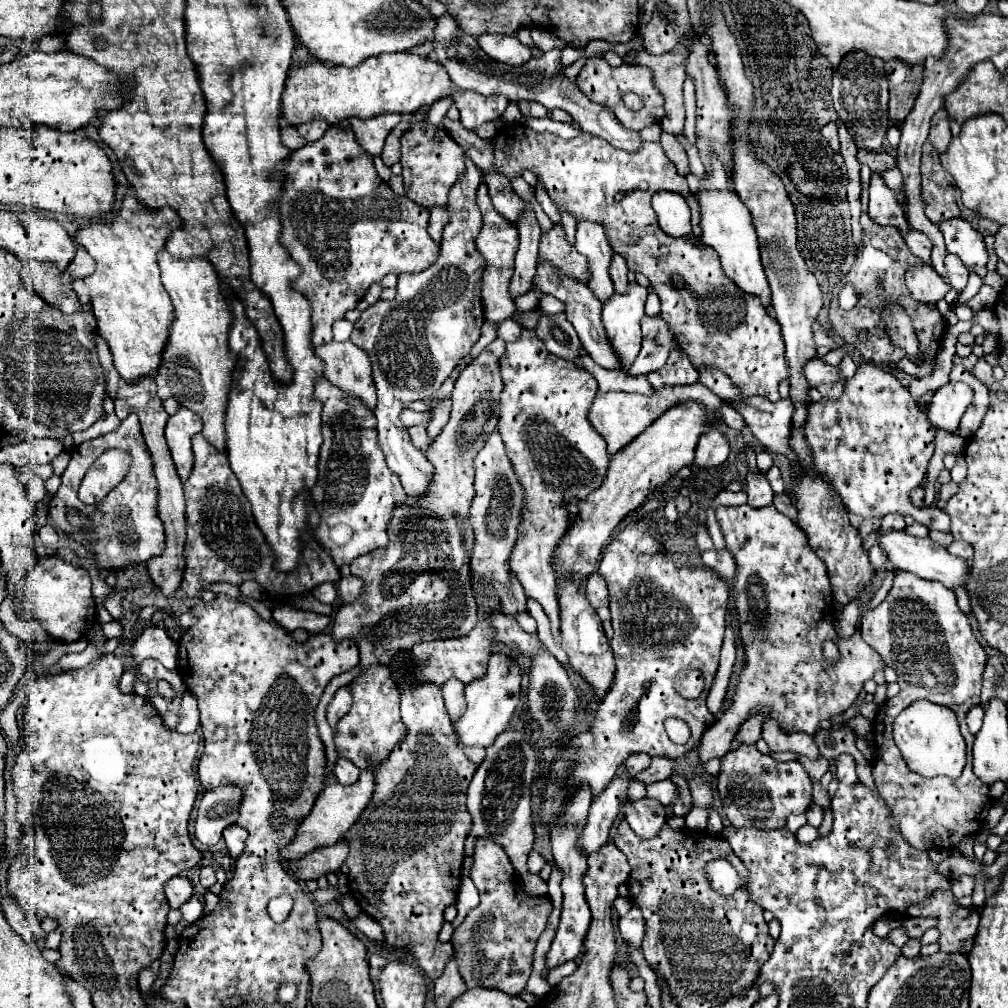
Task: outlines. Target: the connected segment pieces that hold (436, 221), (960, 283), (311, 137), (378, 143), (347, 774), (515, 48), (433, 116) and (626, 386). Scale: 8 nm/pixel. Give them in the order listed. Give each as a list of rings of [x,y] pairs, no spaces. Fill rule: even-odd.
[[[434,208],[434,210],[432,210],[432,216],[430,216],[428,232],[430,232],[430,236],[432,236],[436,242],[440,242],[440,238],[442,238],[442,228],[444,228],[446,222],[448,222],[448,210],[446,210],[446,208]]]
[[[952,254],[946,256],[944,264],[946,264],[946,278],[948,278],[950,286],[956,288],[958,292],[962,292],[968,282],[968,268],[962,264],[962,260],[958,256],[952,256]]]
[[[314,120],[314,122],[302,124],[302,126],[298,128],[298,134],[300,134],[304,140],[314,142],[314,140],[320,140],[320,138],[322,138],[322,134],[326,132],[326,128],[328,128],[328,124],[324,124],[322,120]]]
[[[380,116],[380,118],[368,118],[368,120],[360,120],[360,118],[352,118],[348,120],[358,144],[370,154],[370,156],[380,156],[382,148],[384,148],[384,140],[388,136],[388,132],[402,120],[402,116]]]
[[[340,758],[334,766],[334,776],[338,778],[340,784],[344,786],[350,786],[350,784],[356,784],[358,782],[358,776],[360,776],[360,770],[346,758]]]
[[[484,34],[478,38],[480,48],[496,62],[520,66],[526,64],[532,58],[532,52],[528,46],[520,44],[516,36],[496,36],[496,34]]]
[[[446,96],[446,98],[436,100],[436,102],[432,104],[432,108],[430,108],[430,114],[428,114],[428,118],[426,118],[427,122],[437,127],[440,122],[442,122],[442,118],[446,116],[450,106],[452,106],[452,96]]]
[[[586,352],[580,354],[580,364],[582,364],[582,368],[586,368],[596,378],[600,392],[608,392],[608,390],[626,390],[626,392],[640,392],[640,394],[652,392],[652,386],[648,384],[648,380],[644,376],[632,378],[632,376],[620,374],[616,370],[604,370]]]

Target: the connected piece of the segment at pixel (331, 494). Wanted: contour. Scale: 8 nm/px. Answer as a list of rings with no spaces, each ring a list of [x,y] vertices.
[[[326,378],[316,380],[314,398],[324,404],[322,408],[322,446],[318,456],[318,478],[314,488],[308,490],[308,500],[314,504],[314,510],[320,514],[320,522],[312,526],[314,538],[328,550],[336,566],[350,564],[354,558],[368,554],[378,548],[386,548],[388,544],[388,520],[392,516],[392,510],[396,504],[404,504],[406,492],[400,488],[400,480],[396,480],[396,474],[390,472],[386,466],[386,456],[378,444],[378,432],[376,432],[376,416],[364,404],[360,404],[354,396],[348,396],[340,392],[334,384],[330,384]]]

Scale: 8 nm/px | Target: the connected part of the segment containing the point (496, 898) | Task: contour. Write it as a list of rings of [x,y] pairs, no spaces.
[[[476,840],[472,858],[470,878],[480,890],[480,904],[452,934],[458,972],[468,988],[498,988],[506,994],[520,994],[530,978],[536,940],[548,924],[552,902],[548,896],[532,898],[516,886],[516,872],[494,840]]]

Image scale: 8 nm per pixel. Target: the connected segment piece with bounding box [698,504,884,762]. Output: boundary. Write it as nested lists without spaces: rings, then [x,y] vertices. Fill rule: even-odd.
[[[748,504],[742,506],[718,506],[716,520],[724,534],[726,548],[732,552],[736,560],[736,578],[734,578],[734,594],[736,594],[736,610],[740,622],[740,638],[744,642],[746,652],[746,668],[742,670],[738,692],[732,706],[722,712],[722,716],[704,732],[698,756],[700,762],[708,762],[712,758],[722,758],[728,752],[740,724],[746,720],[752,708],[760,708],[770,718],[780,722],[784,732],[806,732],[814,734],[820,728],[820,720],[830,720],[836,714],[848,710],[848,706],[858,698],[864,682],[868,682],[876,670],[884,668],[884,662],[868,646],[862,636],[856,632],[850,640],[840,640],[834,630],[834,602],[830,580],[824,562],[806,546],[804,532],[784,514],[780,514],[774,506],[752,508]],[[826,638],[840,640],[840,662],[830,666],[822,656],[822,642]]]

